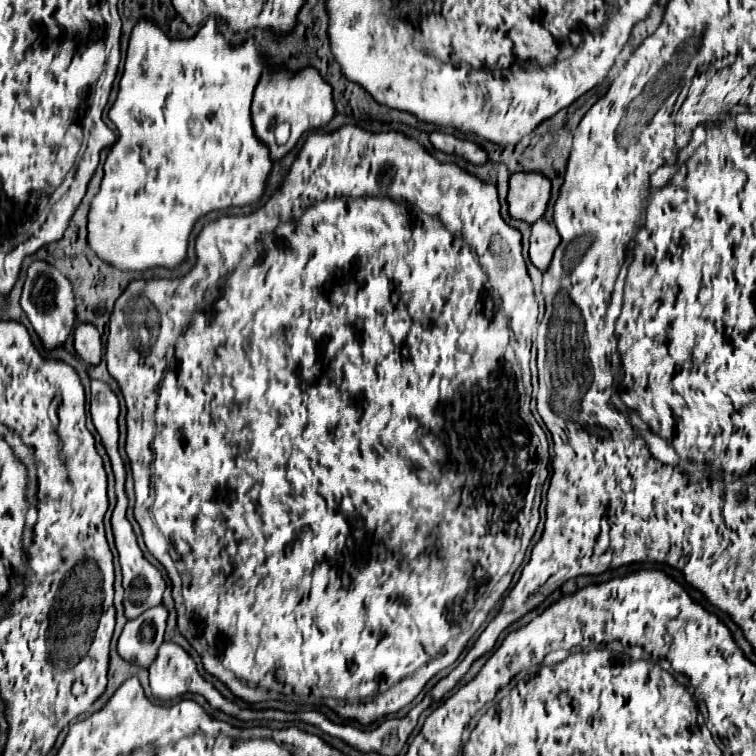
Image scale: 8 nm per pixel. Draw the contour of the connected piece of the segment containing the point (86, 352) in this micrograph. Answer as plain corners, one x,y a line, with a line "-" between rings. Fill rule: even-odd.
79,324
75,328
75,352
77,356
91,366
97,366
103,358
103,346
101,346
101,338
95,326
91,324

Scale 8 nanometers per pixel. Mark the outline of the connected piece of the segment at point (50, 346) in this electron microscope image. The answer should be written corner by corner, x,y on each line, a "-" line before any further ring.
33,262
27,270
27,280
21,294
21,308
27,314
31,326
35,328
39,340
43,342
43,348
47,352
65,346
73,328
75,328
75,296
71,282
51,264
47,262

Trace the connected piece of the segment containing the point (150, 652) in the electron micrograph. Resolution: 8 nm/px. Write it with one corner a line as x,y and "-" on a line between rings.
163,604
145,610
139,618
129,620
119,636
117,652
125,662
149,668
155,652
163,642
167,622
167,608

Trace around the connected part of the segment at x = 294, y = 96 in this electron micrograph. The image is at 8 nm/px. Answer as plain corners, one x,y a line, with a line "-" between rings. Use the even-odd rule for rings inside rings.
305,68
297,74
291,74
287,70
279,70
279,72
271,74
267,70
267,72
263,72
263,76
255,88
255,94
253,94
253,104
251,104
253,130
255,130
255,136
263,144
267,144
267,148
271,150
273,162
281,160
305,132
325,126
333,116
335,116
335,104
333,104
331,86
319,76
319,72
315,68
-
281,122
291,124
291,136
289,136
287,144
277,146
273,132
275,132
275,126

